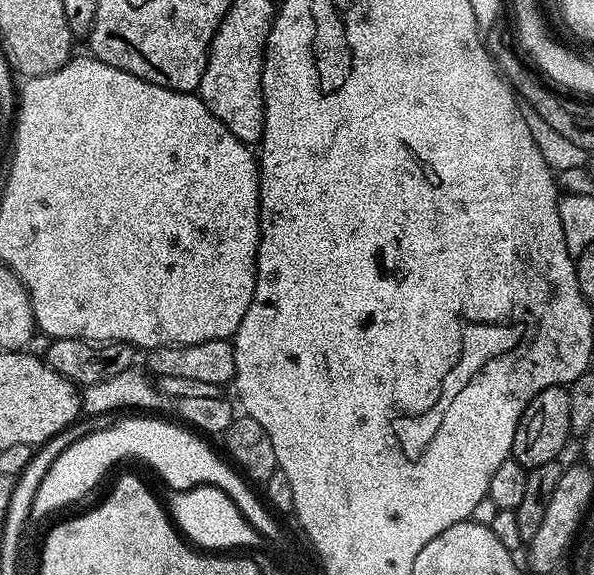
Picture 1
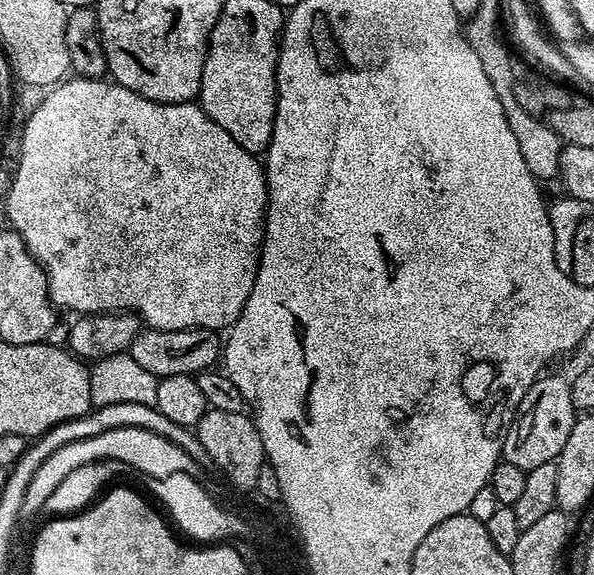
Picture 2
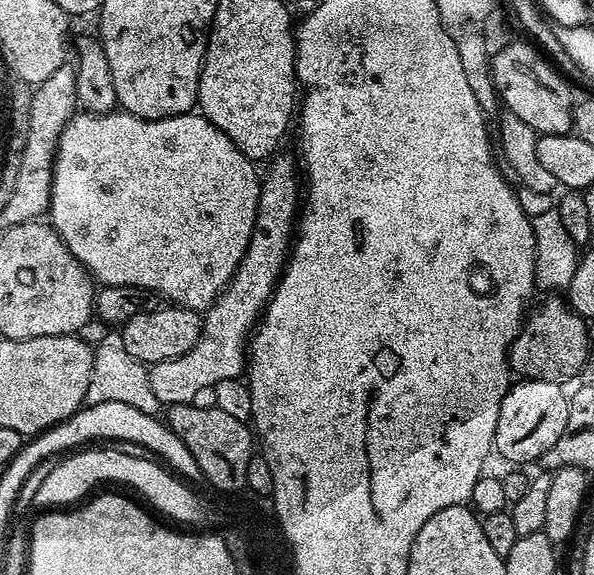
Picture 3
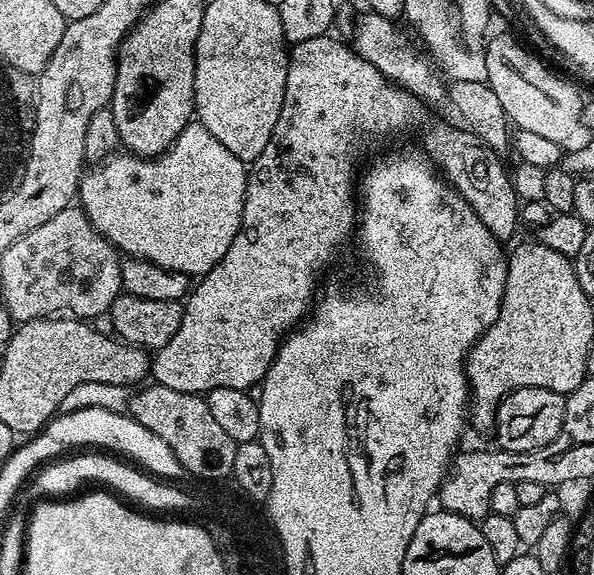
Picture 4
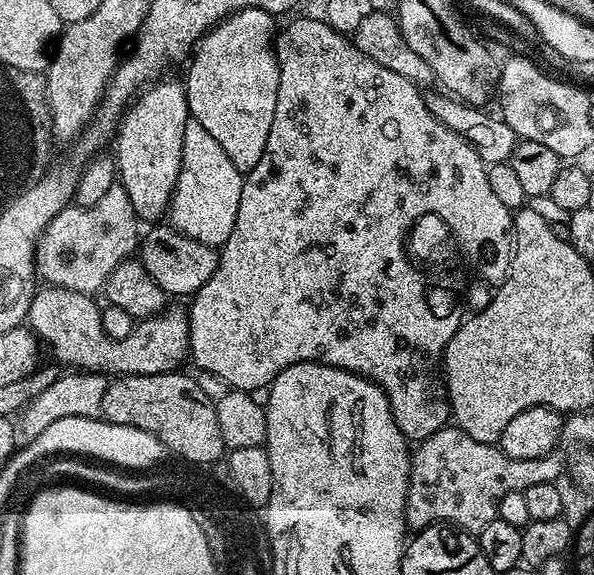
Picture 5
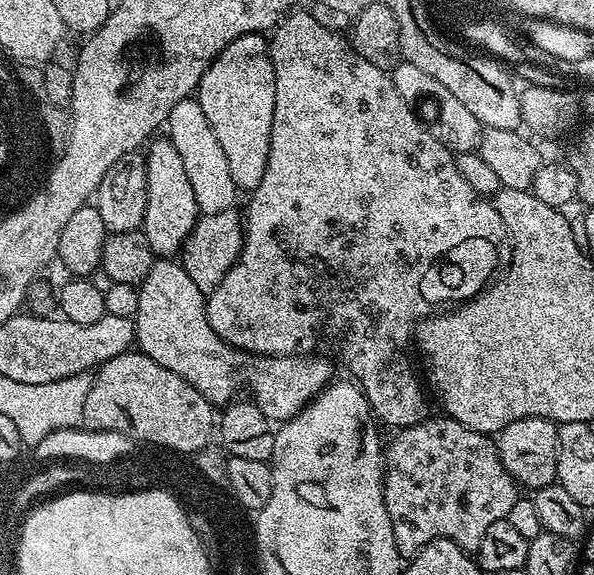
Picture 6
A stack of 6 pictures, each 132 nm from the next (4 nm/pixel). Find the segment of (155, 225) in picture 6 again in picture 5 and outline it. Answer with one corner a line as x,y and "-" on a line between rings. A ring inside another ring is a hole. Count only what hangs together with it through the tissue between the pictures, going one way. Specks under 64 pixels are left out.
161,78
145,87
128,105
118,124
118,135
115,137
116,152
114,159
119,183
130,194
130,202
137,216
144,222
156,222
160,215
169,211
172,195
178,182
178,174
182,166
182,146
186,134
186,122
190,118
188,110
188,94
183,83

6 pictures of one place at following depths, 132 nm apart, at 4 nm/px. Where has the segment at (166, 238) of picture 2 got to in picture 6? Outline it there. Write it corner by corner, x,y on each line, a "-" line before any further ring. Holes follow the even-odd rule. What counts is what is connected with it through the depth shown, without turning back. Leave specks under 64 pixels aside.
189,98
174,106
170,117
170,139
174,150
178,150
178,158
182,158
182,166
186,166
186,178
190,178
190,186
194,186
194,202
203,215
213,216
226,211
237,202
238,189
234,178
230,178
230,166
226,162
226,153
214,138
214,130
210,130
210,122
206,122
206,114
202,114
200,101

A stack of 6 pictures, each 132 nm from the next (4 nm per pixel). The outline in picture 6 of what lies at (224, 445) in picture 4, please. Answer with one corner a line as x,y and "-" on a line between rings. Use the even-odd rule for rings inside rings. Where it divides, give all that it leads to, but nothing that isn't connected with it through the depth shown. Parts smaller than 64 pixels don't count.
129,350
95,369
90,394
86,394
83,427
93,432
119,429
196,452
202,448
200,444
208,435
208,423
213,417
214,405
190,382
174,374
174,370
158,366
145,352

